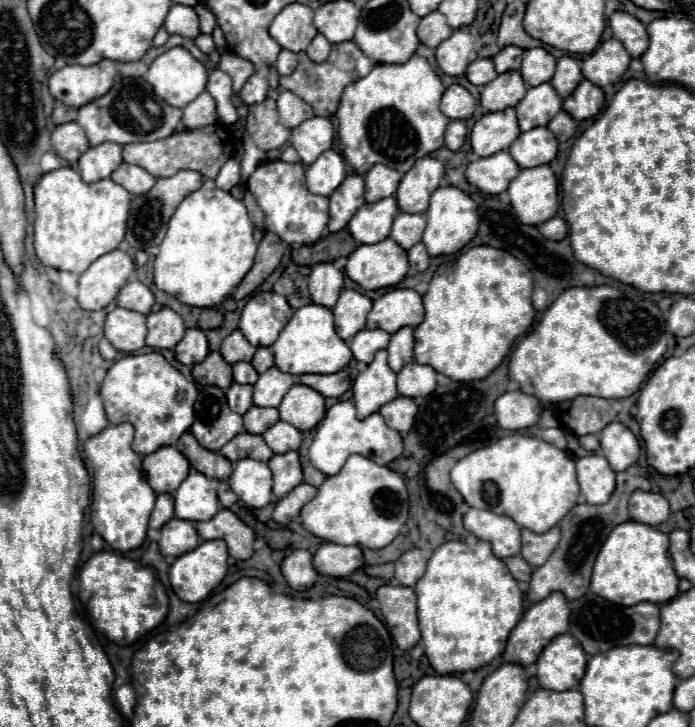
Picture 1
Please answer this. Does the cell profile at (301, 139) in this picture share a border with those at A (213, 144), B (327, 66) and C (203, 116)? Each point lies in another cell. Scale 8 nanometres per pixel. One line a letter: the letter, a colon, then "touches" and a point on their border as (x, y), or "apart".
A: apart
B: touches (322, 115)
C: apart

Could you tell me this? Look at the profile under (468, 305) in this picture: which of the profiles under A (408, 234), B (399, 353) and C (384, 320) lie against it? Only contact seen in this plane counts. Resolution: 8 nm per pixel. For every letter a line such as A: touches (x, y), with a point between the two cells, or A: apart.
A: apart
B: touches (413, 344)
C: touches (423, 318)

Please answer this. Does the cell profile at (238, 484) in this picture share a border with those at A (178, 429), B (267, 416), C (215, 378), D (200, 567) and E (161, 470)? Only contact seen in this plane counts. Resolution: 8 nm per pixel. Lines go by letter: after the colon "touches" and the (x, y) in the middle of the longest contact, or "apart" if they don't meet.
A: apart
B: apart
C: apart
D: apart
E: apart

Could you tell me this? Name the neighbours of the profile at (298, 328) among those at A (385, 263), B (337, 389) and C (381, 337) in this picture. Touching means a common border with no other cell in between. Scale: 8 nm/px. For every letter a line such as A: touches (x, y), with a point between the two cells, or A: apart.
A: apart
B: touches (322, 373)
C: touches (349, 349)

